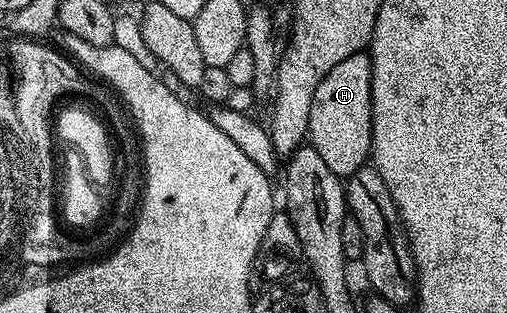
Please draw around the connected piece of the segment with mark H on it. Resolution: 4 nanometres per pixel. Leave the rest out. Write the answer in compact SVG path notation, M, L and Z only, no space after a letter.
M367 53L346 56L342 64L330 68L318 84L318 92L314 92L314 100L310 104L310 124L307 141L326 160L326 168L346 180L356 170L361 170L369 161L372 153L372 60Z

